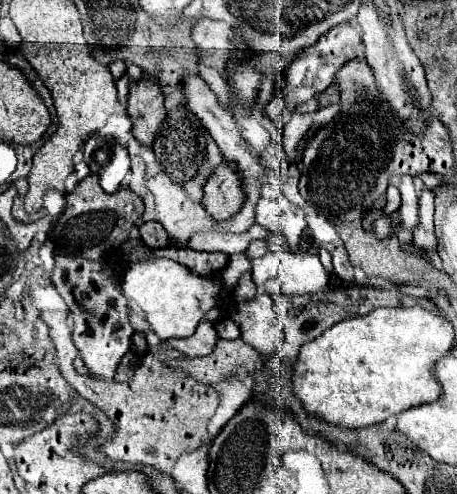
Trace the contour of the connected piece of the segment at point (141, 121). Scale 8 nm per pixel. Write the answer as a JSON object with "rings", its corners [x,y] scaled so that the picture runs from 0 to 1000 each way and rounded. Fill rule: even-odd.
{"rings":[[[313,156],[304,168],[287,168],[278,229],[291,245],[291,277],[309,294],[330,298],[344,265],[352,261],[352,249],[365,237],[352,172],[330,156]]]}

